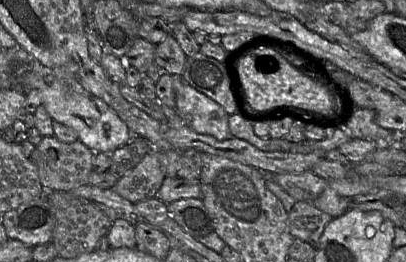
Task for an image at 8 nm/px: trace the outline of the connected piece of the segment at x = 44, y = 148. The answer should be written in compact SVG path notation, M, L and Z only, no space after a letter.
M44 136L32 154L40 181L46 191L69 192L77 187L88 184L88 178L93 171L95 152L90 150L80 140L64 143L53 136Z

